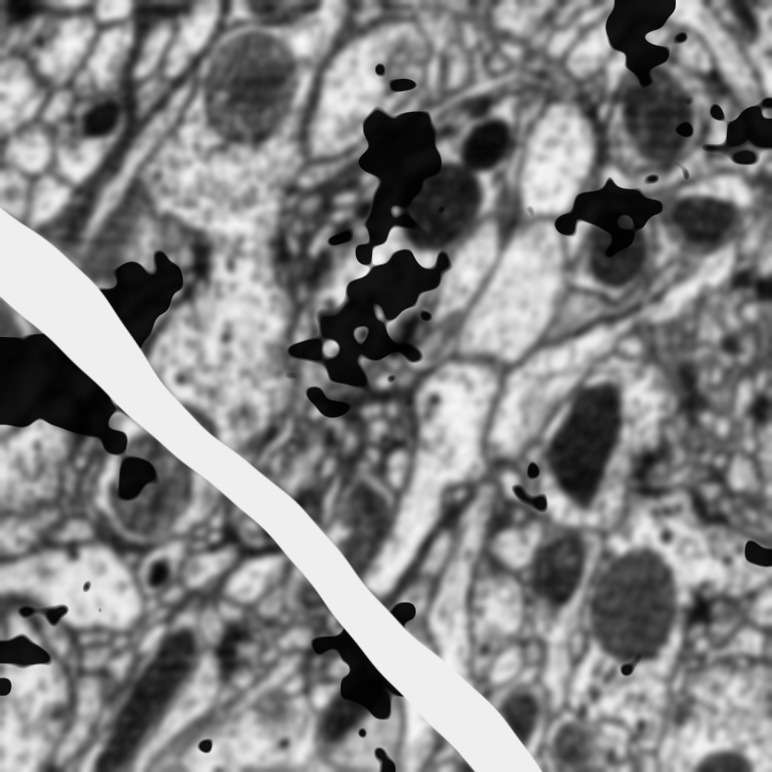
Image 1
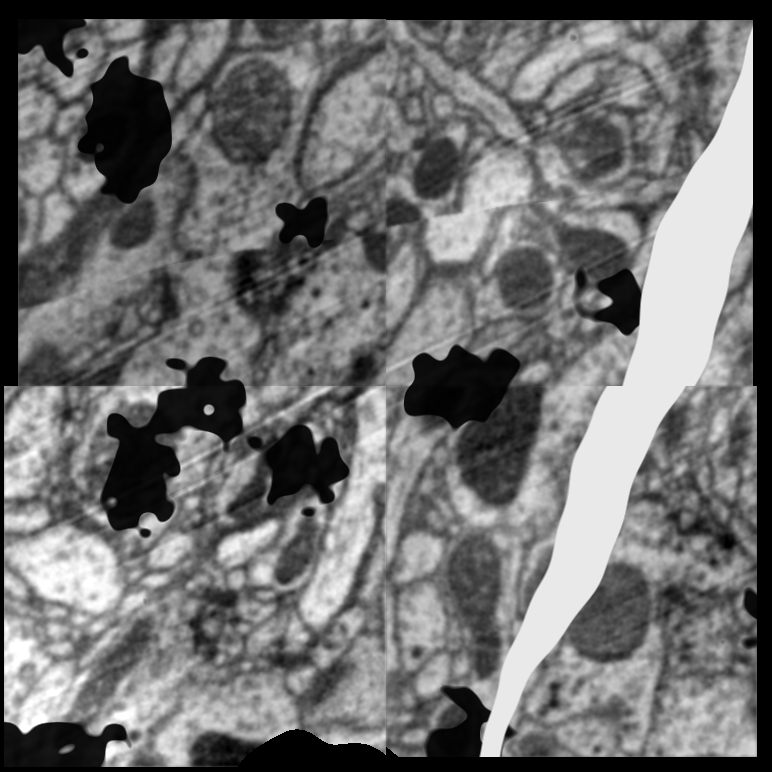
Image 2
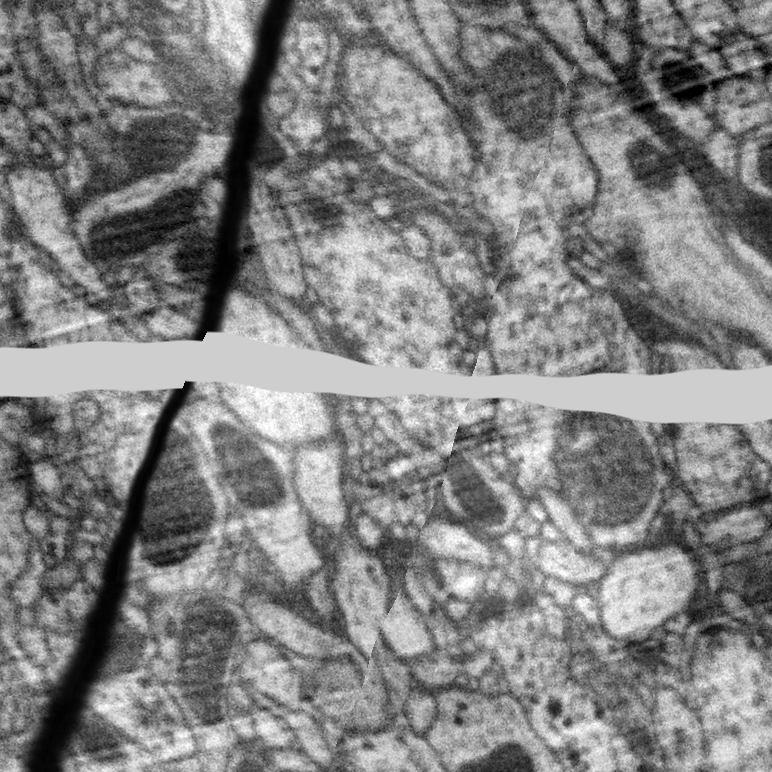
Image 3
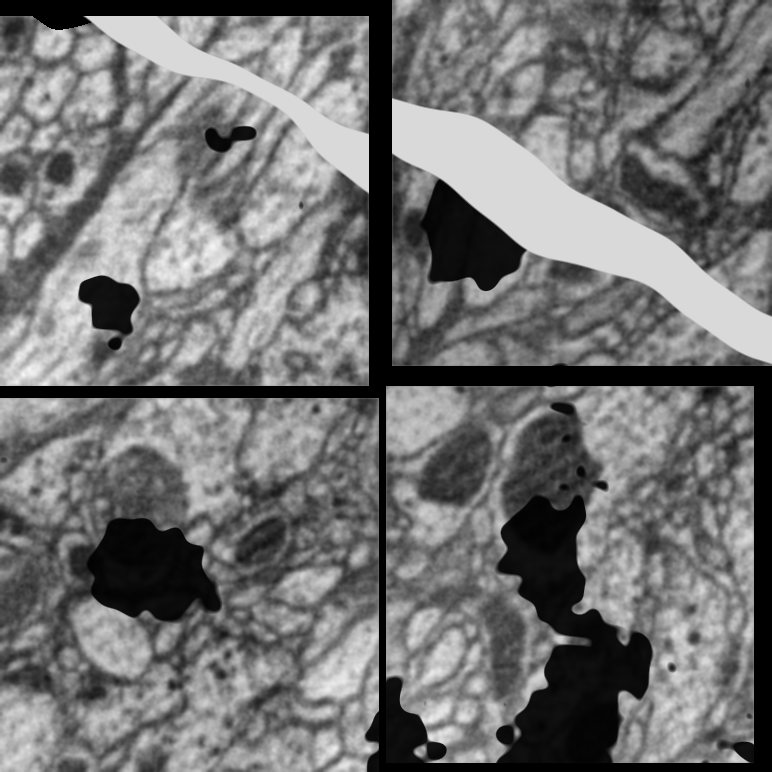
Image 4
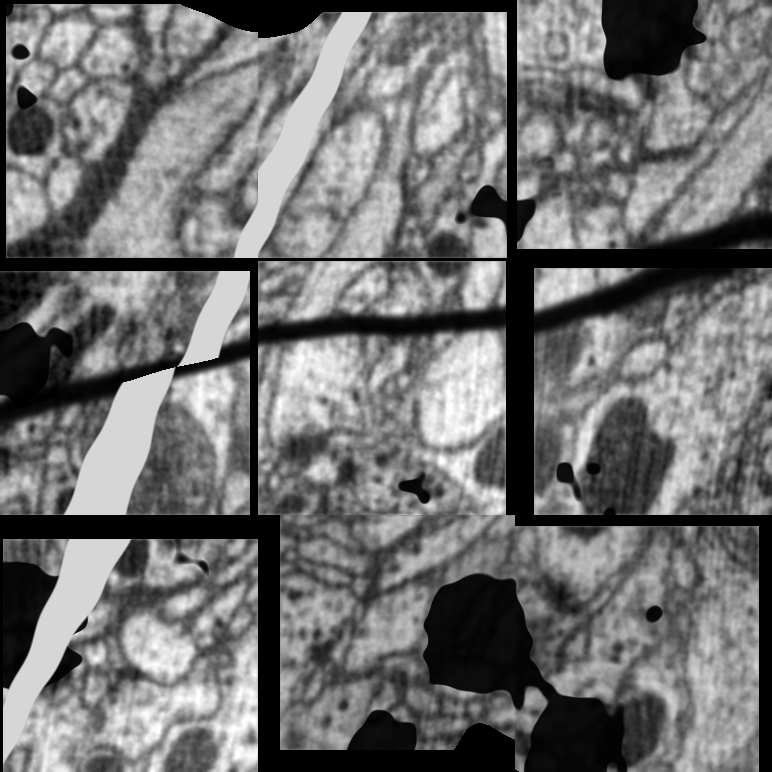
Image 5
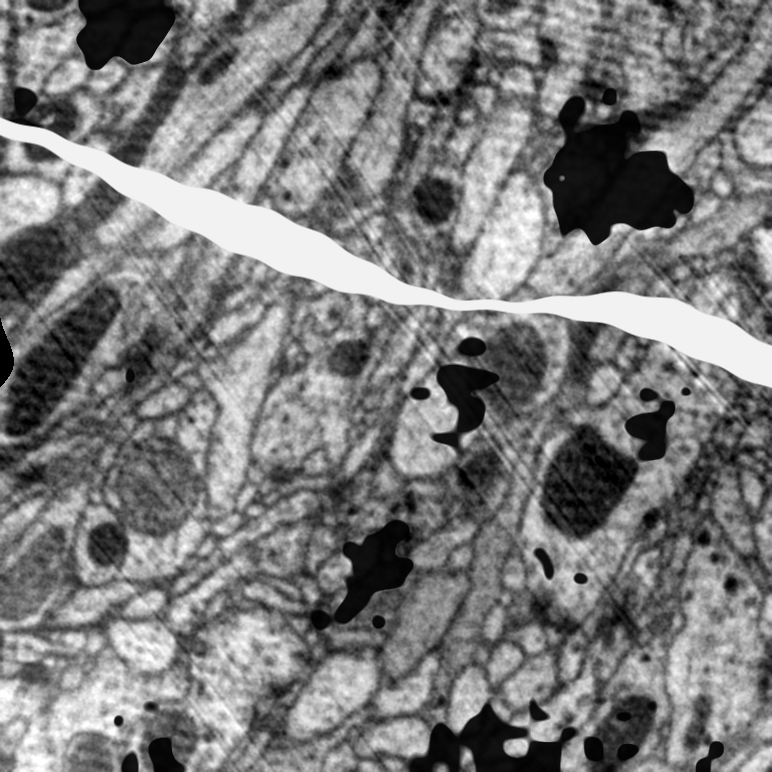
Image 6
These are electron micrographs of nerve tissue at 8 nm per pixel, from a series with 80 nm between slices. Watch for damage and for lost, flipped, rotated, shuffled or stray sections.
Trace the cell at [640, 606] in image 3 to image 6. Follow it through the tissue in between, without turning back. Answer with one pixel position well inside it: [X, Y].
[151, 647]

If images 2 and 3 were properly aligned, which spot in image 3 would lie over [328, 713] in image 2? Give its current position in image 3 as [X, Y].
[402, 728]

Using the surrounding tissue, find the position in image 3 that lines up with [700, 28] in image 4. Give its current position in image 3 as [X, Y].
[94, 56]

